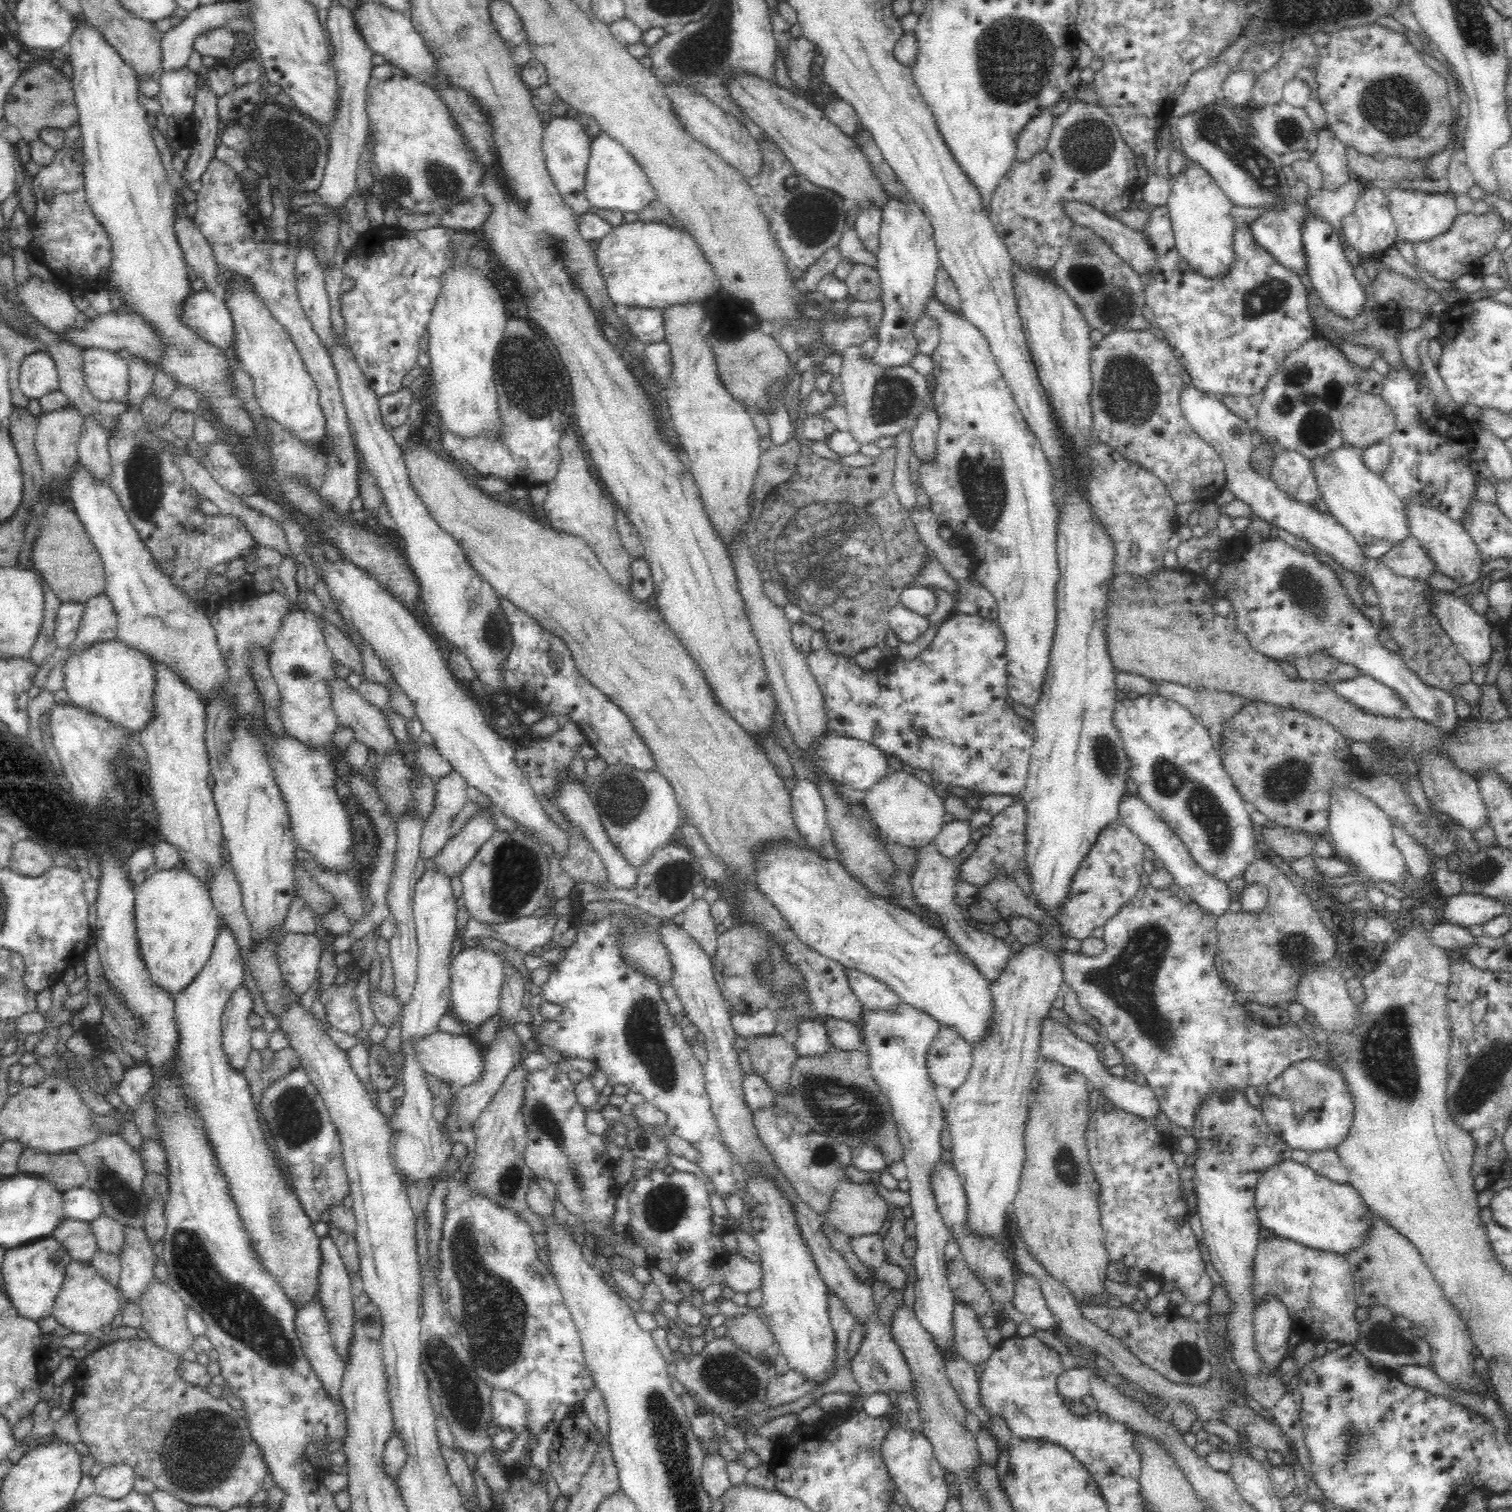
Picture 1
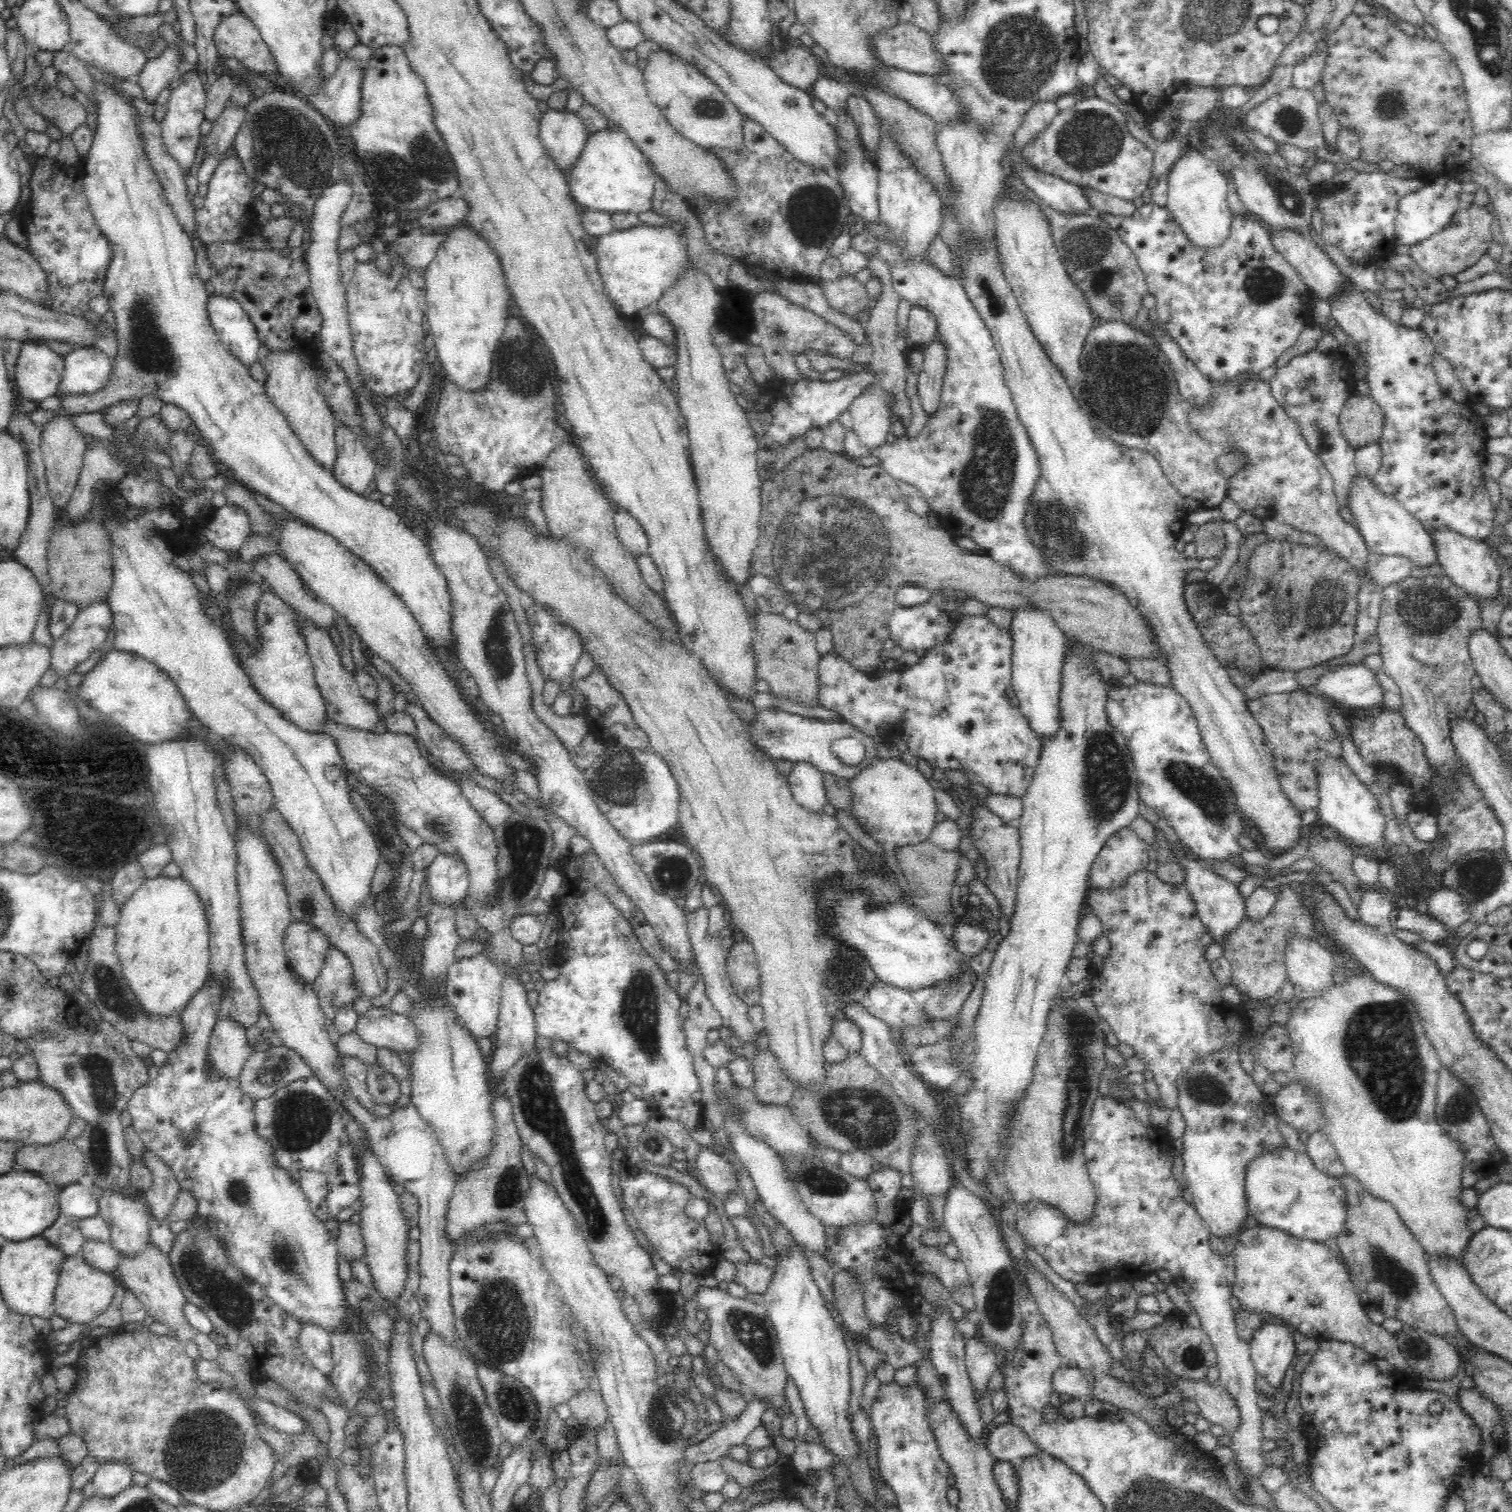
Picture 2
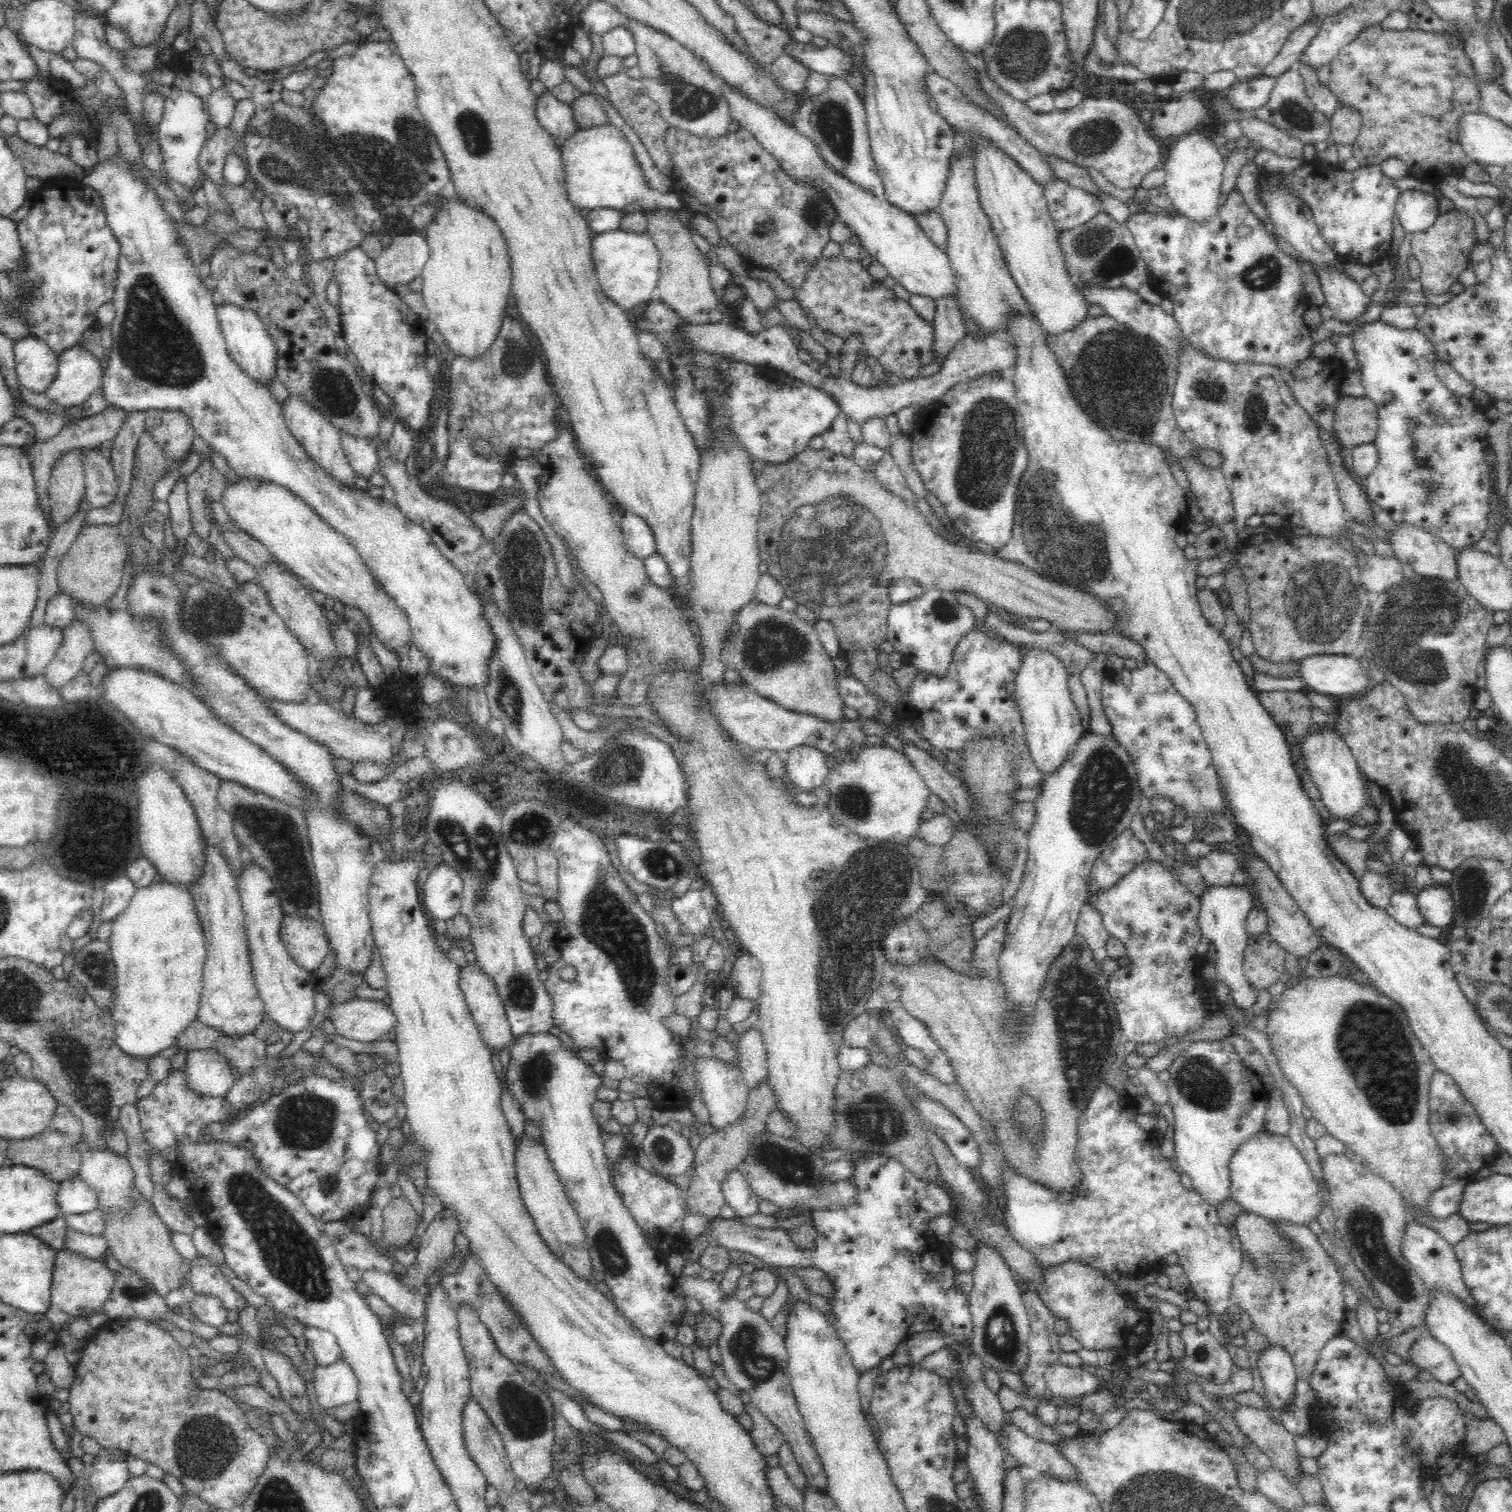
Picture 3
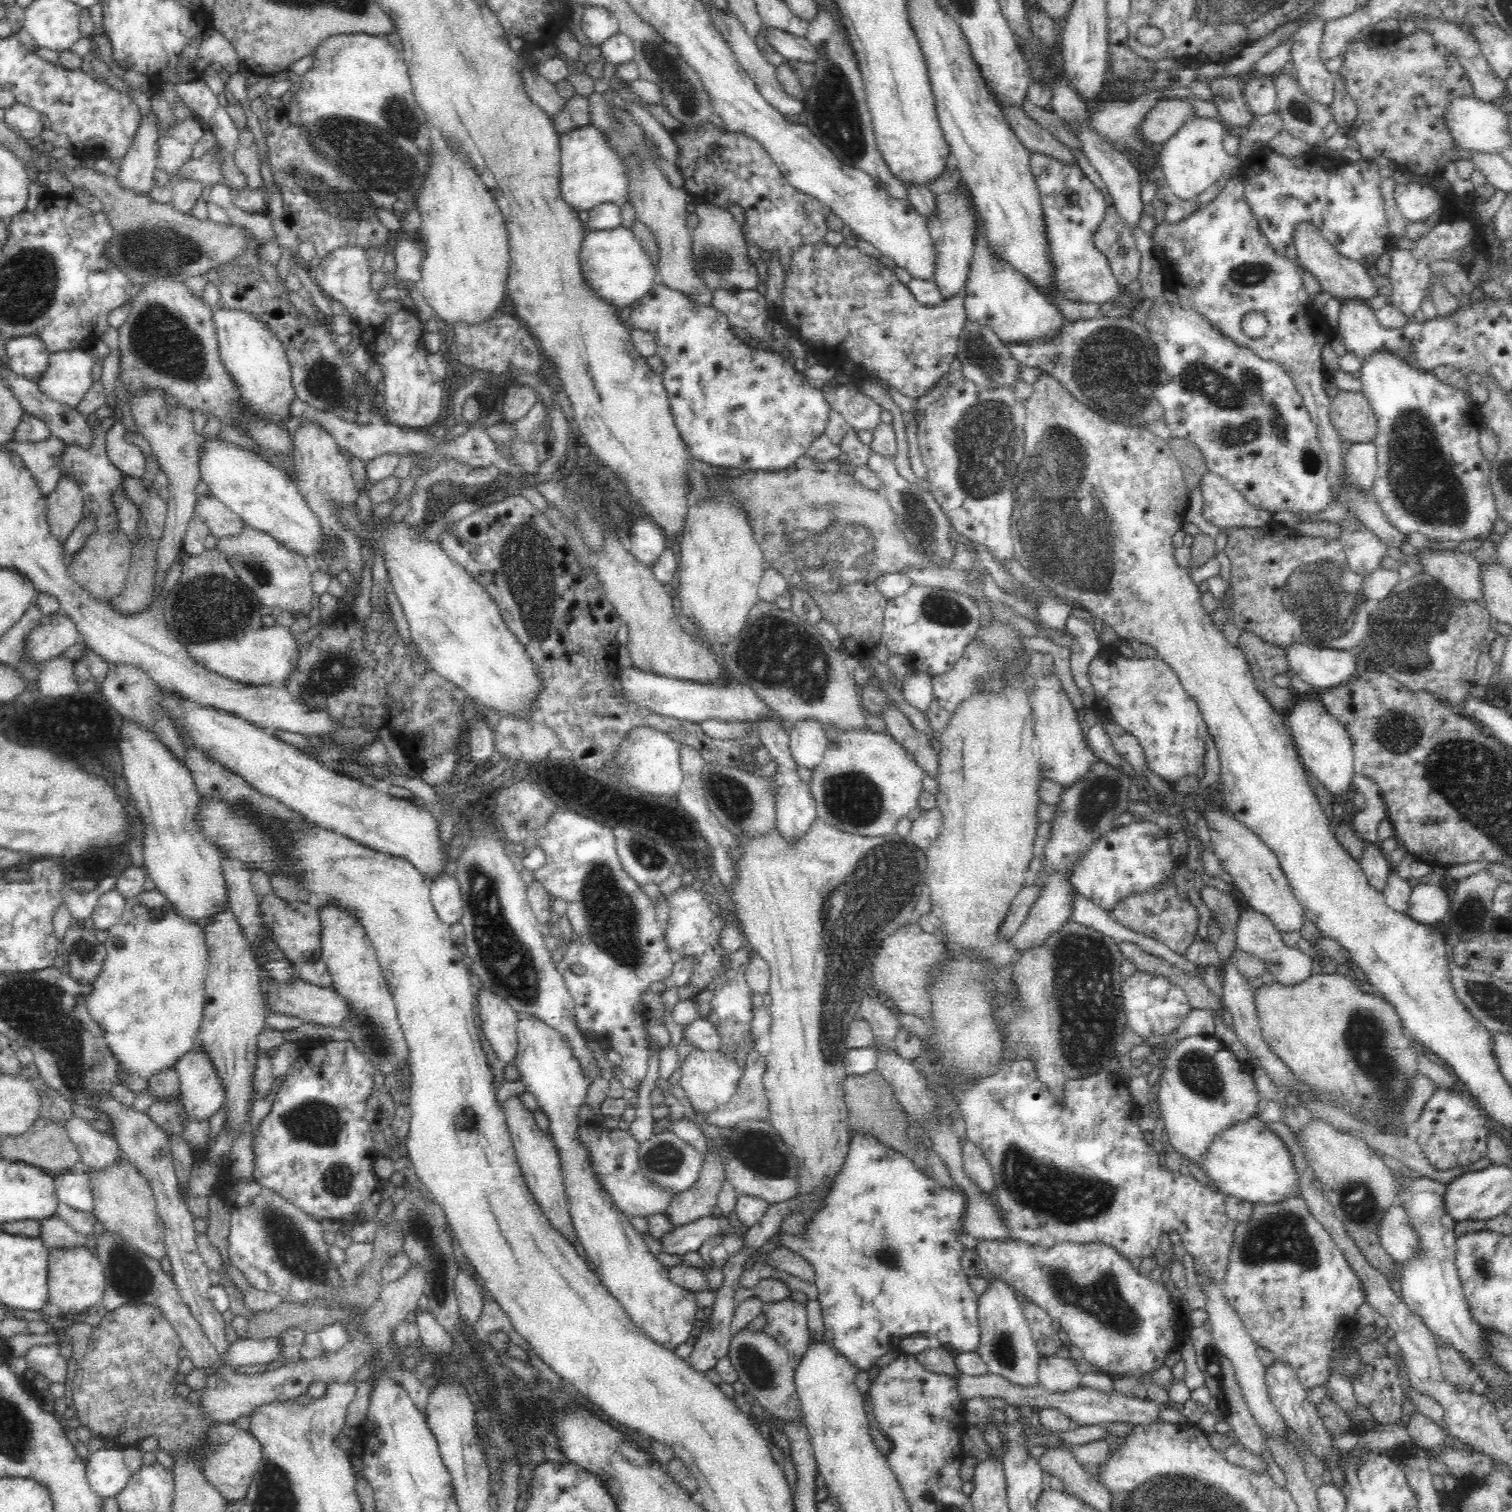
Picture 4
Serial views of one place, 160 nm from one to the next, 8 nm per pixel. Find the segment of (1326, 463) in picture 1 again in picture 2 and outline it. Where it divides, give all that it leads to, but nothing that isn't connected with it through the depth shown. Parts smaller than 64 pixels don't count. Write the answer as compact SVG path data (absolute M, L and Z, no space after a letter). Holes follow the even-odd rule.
M1356 472L1350 482L1350 492L1346 496L1346 507L1354 518L1354 526L1364 539L1369 553L1379 555L1399 554L1412 562L1413 566L1430 566L1436 562L1431 534L1423 524L1414 518L1402 504L1392 496L1378 490L1371 478Z

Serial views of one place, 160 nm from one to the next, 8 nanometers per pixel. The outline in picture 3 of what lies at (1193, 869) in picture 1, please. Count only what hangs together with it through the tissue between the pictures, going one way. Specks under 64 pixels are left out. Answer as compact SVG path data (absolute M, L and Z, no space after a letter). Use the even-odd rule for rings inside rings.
M1208 885L1198 898L1200 899L1201 936L1206 936L1211 944L1214 944L1217 956L1217 959L1211 964L1212 969L1209 972L1228 985L1228 988L1232 990L1232 998L1237 1007L1250 1010L1256 1002L1258 990L1252 988L1244 977L1243 954L1247 944L1246 919L1255 903L1254 895L1249 886Z

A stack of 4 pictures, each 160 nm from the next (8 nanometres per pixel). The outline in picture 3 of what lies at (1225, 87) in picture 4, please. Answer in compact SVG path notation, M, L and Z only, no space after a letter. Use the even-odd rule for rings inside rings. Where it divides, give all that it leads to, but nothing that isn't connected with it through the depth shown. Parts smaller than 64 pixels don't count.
M1256 117L1239 119L1239 124L1243 135L1251 142L1260 143L1262 149L1271 150L1286 158L1302 158L1305 144L1299 138L1291 137L1286 131Z

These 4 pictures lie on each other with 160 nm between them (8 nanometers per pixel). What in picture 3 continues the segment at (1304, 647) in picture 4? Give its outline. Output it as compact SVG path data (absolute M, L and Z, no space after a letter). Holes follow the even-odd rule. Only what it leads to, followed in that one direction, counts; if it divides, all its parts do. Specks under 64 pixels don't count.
M1314 655L1301 660L1300 663L1299 672L1308 691L1330 695L1338 700L1359 697L1370 689L1369 673L1362 668L1364 661L1354 659L1351 655Z

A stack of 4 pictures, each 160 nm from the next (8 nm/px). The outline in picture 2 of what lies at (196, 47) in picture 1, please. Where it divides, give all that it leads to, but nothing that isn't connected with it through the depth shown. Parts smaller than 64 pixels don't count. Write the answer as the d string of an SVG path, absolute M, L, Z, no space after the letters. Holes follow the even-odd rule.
M240 10L234 11L227 19L222 20L214 31L214 44L219 58L235 58L240 61L249 72L276 72L276 63L271 56L266 43L262 42L260 31L254 27L254 23Z

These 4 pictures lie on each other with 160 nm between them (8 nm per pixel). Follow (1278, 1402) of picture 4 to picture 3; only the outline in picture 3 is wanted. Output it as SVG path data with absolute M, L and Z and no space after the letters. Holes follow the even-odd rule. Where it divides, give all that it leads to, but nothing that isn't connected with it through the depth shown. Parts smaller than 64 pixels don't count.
M1270 1345L1258 1353L1256 1368L1264 1383L1267 1400L1275 1409L1294 1402L1294 1383L1297 1372L1286 1349Z

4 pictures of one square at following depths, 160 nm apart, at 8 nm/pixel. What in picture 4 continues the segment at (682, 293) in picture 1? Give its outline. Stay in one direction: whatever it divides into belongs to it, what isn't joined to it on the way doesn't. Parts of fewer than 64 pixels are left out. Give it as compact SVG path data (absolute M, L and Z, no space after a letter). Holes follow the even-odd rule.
M617 226L603 231L591 229L582 243L580 267L586 283L599 298L627 312L630 307L649 294L657 279L657 265L633 235L630 228Z

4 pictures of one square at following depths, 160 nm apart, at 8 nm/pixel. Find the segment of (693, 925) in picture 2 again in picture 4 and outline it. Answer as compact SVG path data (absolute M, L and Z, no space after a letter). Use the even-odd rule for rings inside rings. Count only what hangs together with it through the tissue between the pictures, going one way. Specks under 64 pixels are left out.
M750 1048L742 1067L742 1076L729 1103L705 1113L707 1122L717 1127L738 1126L743 1122L770 1122L769 1098L763 1085L767 1057Z

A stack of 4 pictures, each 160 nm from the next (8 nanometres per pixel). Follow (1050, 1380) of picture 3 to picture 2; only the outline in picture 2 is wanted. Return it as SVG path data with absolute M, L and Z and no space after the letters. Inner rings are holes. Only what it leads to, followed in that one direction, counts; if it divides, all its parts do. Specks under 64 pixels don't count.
M1076 1366L1060 1367L1052 1377L1053 1390L1057 1400L1080 1399L1091 1397L1088 1380Z

